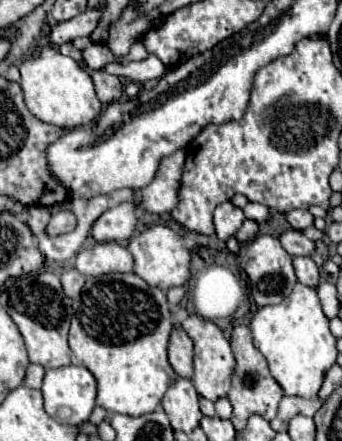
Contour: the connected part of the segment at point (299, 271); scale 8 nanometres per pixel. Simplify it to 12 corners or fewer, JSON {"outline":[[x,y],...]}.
{"outline":[[296,256],[296,276],[304,286],[318,286],[318,266],[310,256]]}

